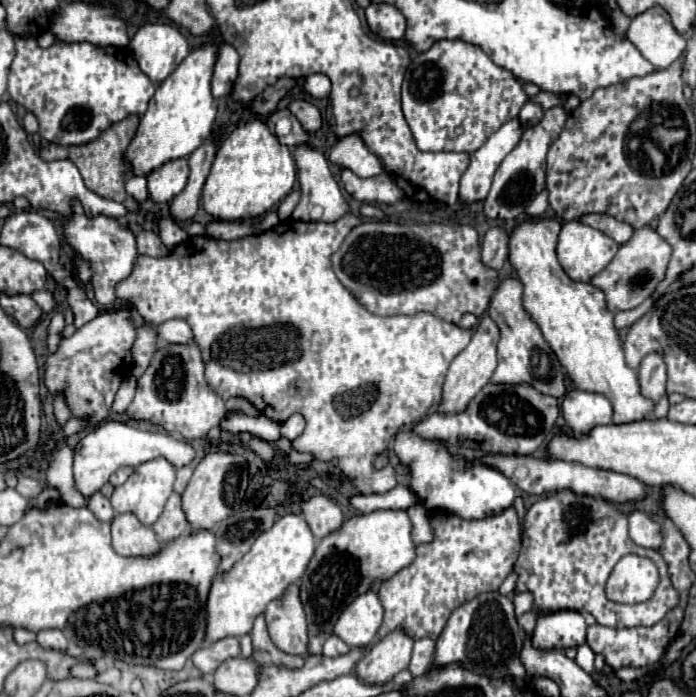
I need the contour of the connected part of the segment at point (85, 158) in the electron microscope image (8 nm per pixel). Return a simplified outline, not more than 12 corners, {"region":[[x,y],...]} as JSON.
{"region":[[127,116],[77,148],[41,148],[43,160],[71,160],[91,192],[139,204],[125,192],[123,160],[139,116]]}

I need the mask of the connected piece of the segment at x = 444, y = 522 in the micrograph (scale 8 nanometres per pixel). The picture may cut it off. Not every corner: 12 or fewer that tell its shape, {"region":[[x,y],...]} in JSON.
{"region":[[513,506],[431,510],[435,538],[379,588],[385,620],[437,640],[455,608],[497,592],[521,548]]}

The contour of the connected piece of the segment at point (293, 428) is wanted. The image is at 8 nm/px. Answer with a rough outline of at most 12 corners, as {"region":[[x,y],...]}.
{"region":[[293,414],[281,424],[281,434],[295,440],[305,430],[305,418]]}

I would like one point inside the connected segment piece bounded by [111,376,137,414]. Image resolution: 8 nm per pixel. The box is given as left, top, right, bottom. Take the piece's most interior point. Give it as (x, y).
(125, 394)

